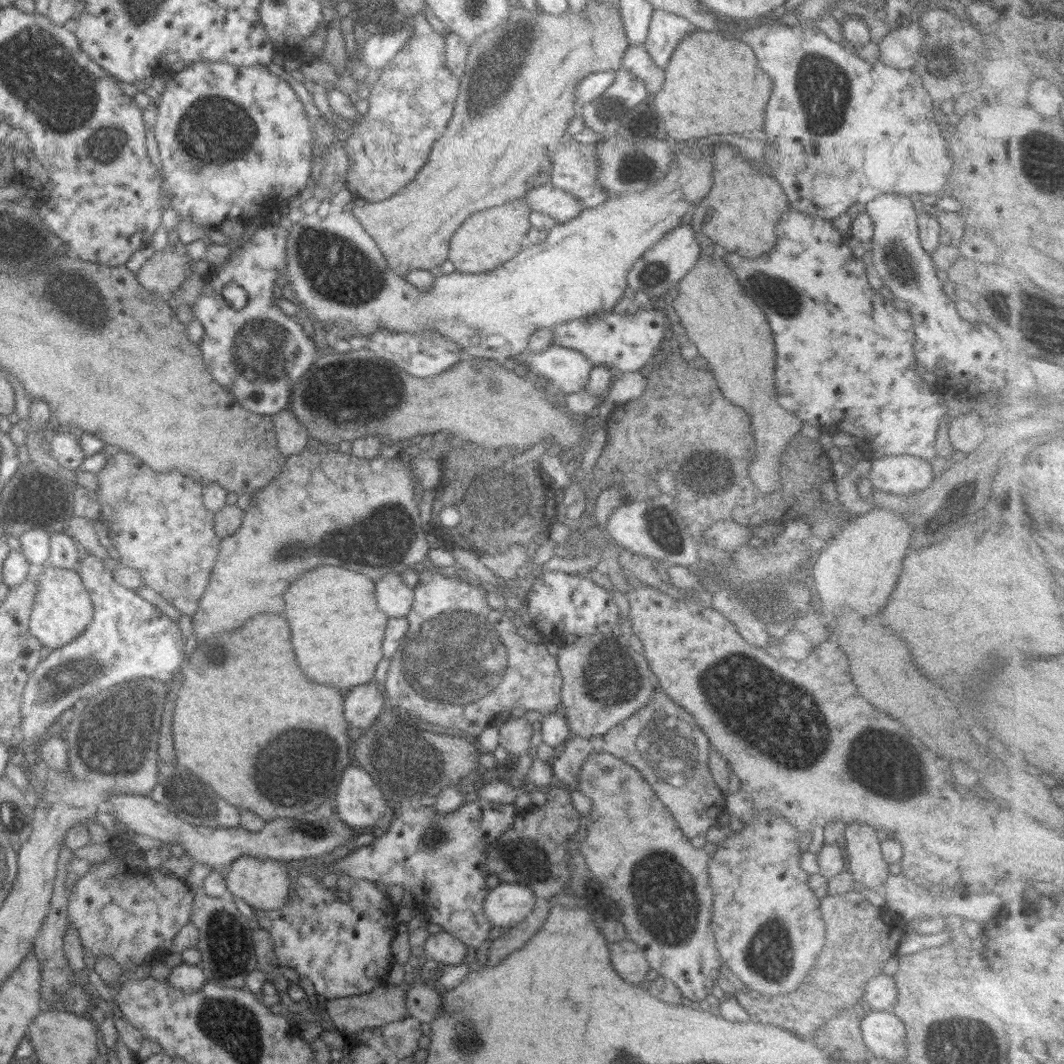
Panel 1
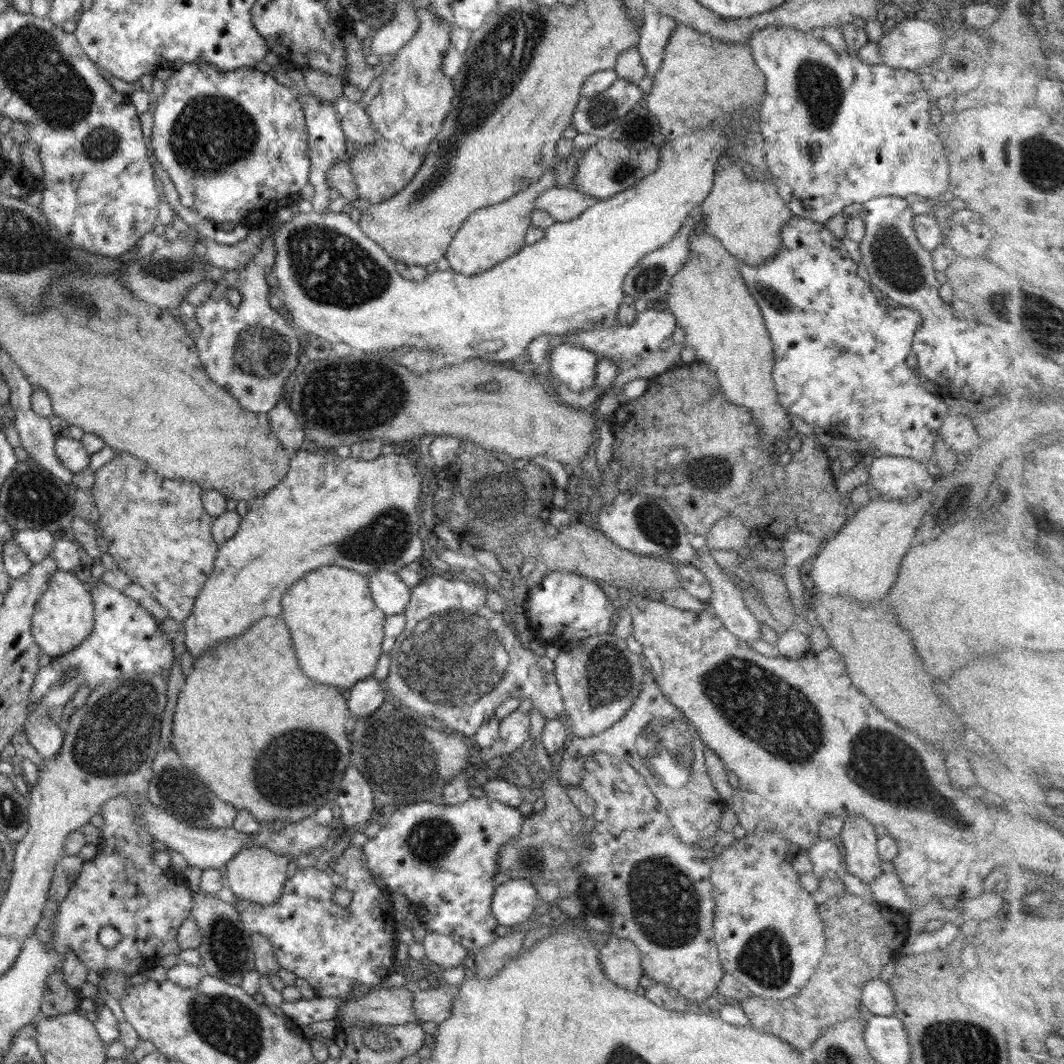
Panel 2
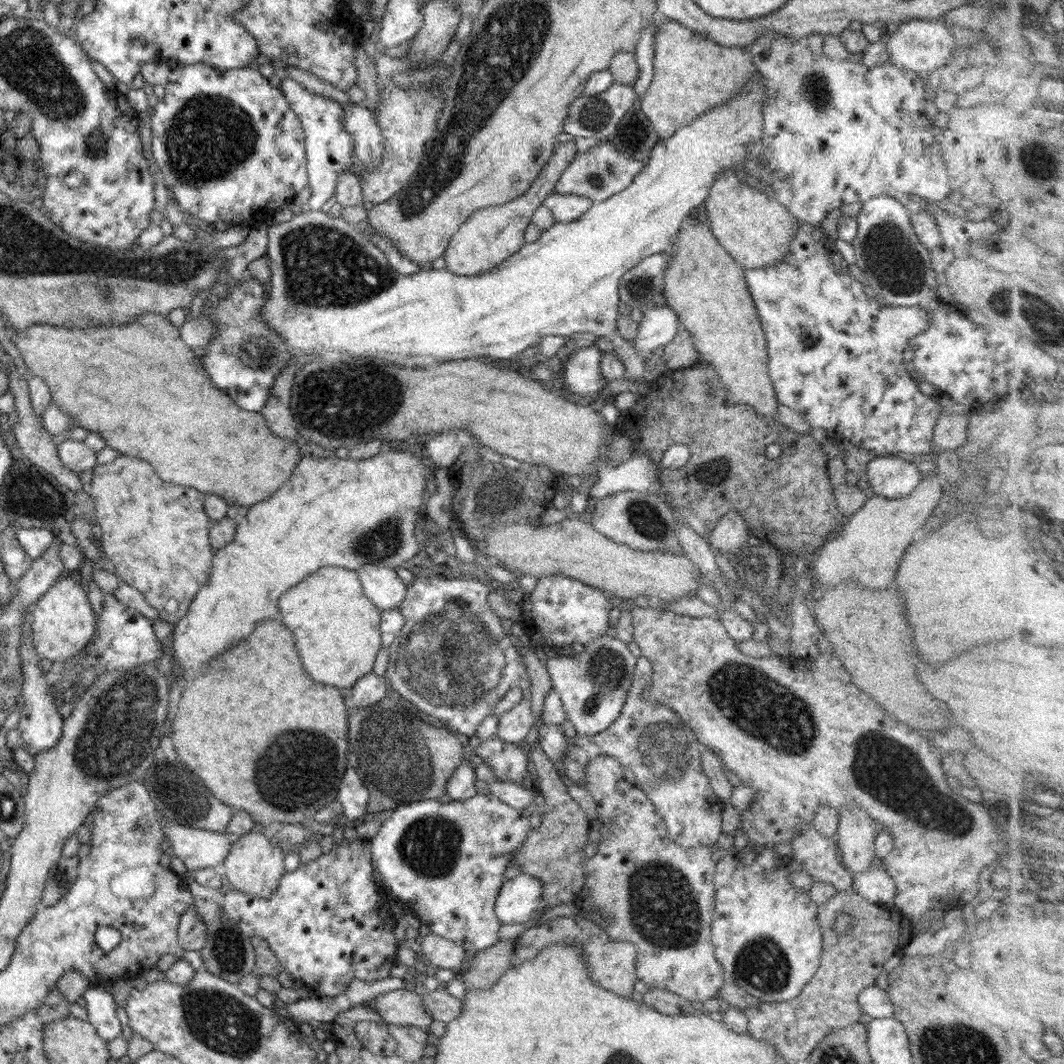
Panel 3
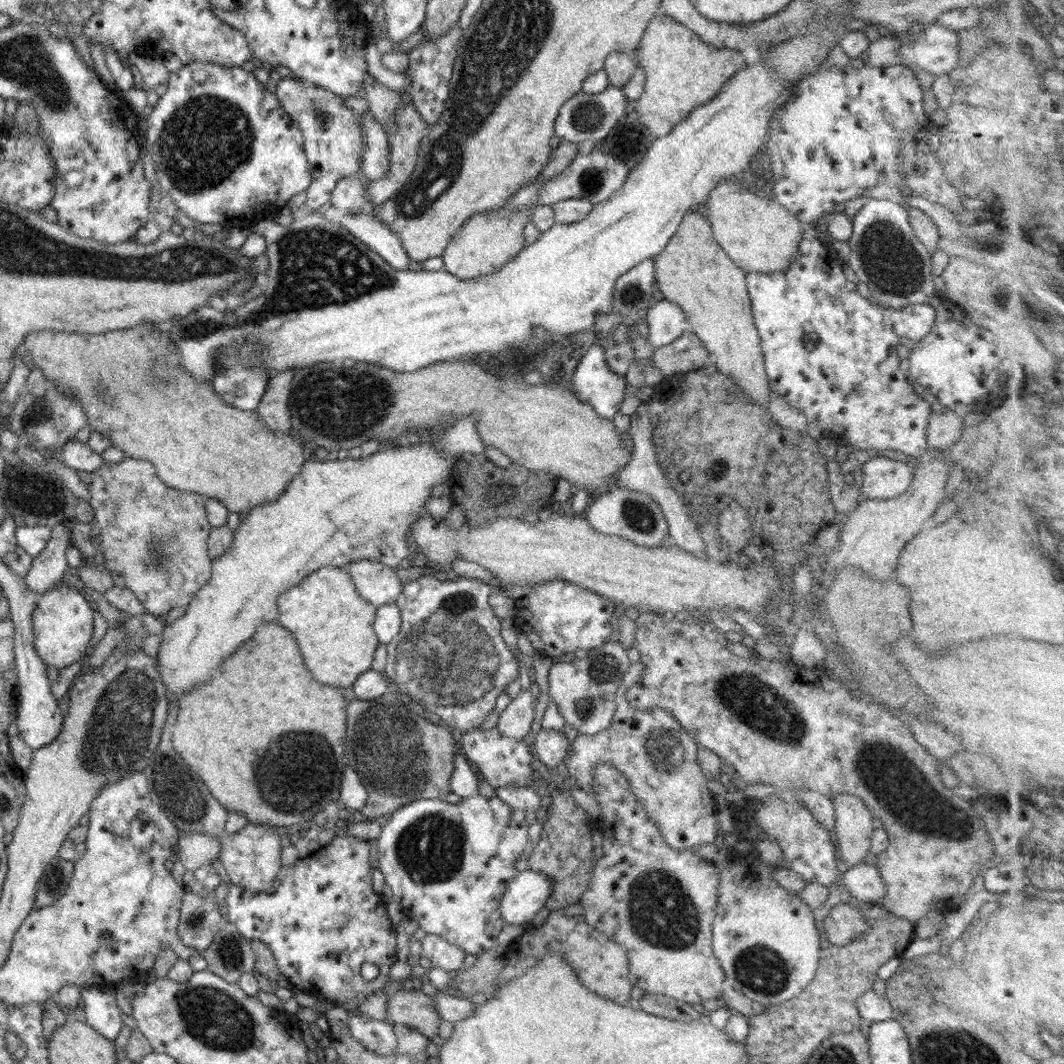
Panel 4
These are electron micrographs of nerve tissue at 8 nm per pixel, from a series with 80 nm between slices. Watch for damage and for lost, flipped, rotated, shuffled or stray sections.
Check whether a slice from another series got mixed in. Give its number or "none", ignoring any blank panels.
none

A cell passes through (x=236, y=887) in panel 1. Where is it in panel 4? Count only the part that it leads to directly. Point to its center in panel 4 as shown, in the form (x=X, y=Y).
(x=252, y=857)

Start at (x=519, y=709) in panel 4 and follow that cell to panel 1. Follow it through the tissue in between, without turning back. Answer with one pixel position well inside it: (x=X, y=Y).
(x=515, y=735)

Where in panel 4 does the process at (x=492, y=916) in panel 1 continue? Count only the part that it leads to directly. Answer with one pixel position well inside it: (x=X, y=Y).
(x=529, y=890)

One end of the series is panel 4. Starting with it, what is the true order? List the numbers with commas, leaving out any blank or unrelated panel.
4, 3, 2, 1

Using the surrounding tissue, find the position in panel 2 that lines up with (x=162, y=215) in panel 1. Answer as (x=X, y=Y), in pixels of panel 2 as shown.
(x=162, y=215)

